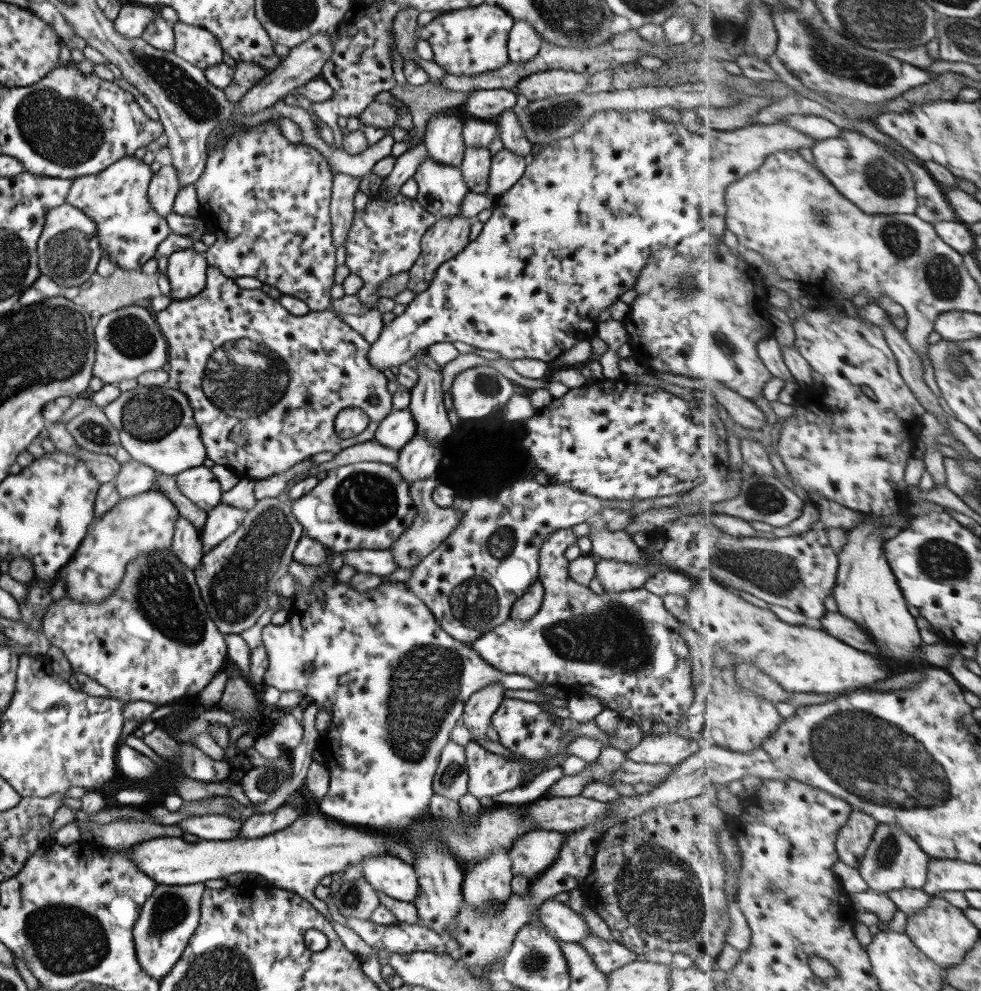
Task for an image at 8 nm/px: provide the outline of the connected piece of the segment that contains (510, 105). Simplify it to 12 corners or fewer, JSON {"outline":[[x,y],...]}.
{"outline":[[476,90],[461,107],[471,118],[494,121],[517,107],[511,90]]}

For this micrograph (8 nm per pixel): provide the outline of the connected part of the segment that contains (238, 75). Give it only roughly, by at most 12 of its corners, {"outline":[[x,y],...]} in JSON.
{"outline":[[237,62],[226,99],[238,103],[268,72],[254,62]]}

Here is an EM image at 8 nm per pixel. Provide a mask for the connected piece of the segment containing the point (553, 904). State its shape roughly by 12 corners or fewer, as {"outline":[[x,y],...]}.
{"outline":[[548,899],[541,926],[557,940],[578,943],[593,933],[568,904]]}

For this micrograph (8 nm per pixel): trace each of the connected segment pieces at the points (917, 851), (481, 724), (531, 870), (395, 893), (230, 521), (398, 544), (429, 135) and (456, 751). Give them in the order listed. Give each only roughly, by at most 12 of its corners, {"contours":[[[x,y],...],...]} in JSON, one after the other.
{"contours":[[[880,824],[860,870],[872,889],[923,889],[931,854]],[[500,684],[476,692],[461,716],[474,741],[486,738],[504,701]],[[526,832],[509,848],[513,874],[532,882],[568,834]],[[372,855],[359,868],[380,894],[415,901],[419,886],[411,864]],[[222,500],[207,512],[200,531],[206,554],[228,538],[246,510]],[[436,476],[415,480],[413,524],[389,548],[398,569],[412,569],[463,517],[432,500]],[[440,112],[423,144],[436,163],[459,167],[466,149],[463,122]],[[449,740],[433,794],[459,803],[469,781],[465,746]]]}

